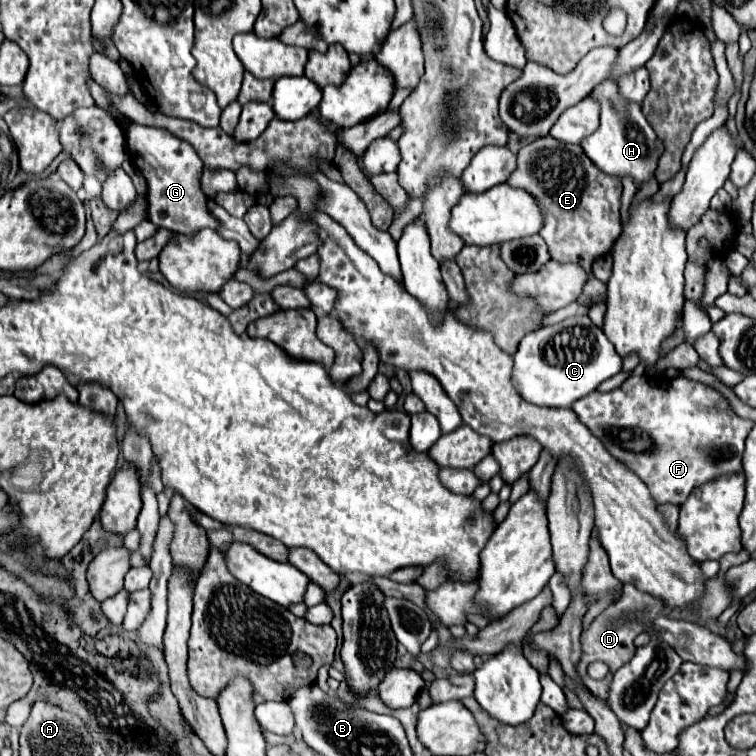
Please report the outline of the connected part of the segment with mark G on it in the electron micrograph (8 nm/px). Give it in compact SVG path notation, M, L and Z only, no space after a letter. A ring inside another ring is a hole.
M106 109L106 113L124 127L130 161L148 181L148 219L156 227L164 227L184 235L192 235L204 227L216 229L218 221L210 215L210 211L206 211L208 199L206 195L202 195L200 189L200 175L204 163L198 159L198 155L194 155L192 147L188 143L182 143L182 139L170 135L166 129L134 123L118 111Z

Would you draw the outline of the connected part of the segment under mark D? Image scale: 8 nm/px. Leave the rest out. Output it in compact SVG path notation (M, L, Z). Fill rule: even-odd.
M624 585L622 599L620 599L614 607L610 607L610 611L602 611L602 613L592 621L590 629L582 633L582 663L580 663L578 673L582 675L584 685L586 685L590 691L594 691L594 695L598 695L600 699L606 699L606 687L610 685L612 675L614 675L622 665L626 665L626 663L634 657L634 653L636 653L634 639L636 639L636 635L640 635L640 633L646 629L644 621L650 623L650 619L654 619L654 615L658 615L660 611L664 611L664 609L662 609L662 603L658 603L658 599L654 599L652 595L646 595L646 593L638 591L634 585ZM594 661L604 661L604 663L610 667L610 673L608 673L604 679L600 679L600 681L590 679L590 675L586 673L588 665L594 663Z

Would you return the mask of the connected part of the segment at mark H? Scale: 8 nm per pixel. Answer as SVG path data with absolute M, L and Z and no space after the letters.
M602 81L598 87L594 87L592 95L602 103L602 115L600 115L598 131L582 141L584 153L606 175L612 175L618 179L632 177L638 187L642 183L654 179L658 159L660 159L660 151L656 147L658 137L656 137L654 129L650 127L650 123L646 121L640 105L626 103L618 95L618 85L610 83L610 81Z

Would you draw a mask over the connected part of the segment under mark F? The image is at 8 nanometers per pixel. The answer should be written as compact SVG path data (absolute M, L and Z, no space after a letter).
M628 377L618 389L610 393L590 393L572 405L580 421L604 443L604 447L624 465L628 465L650 489L656 503L682 505L692 489L718 479L728 473L742 471L744 441L754 427L752 421L740 419L728 401L712 387L692 379L668 377Z

